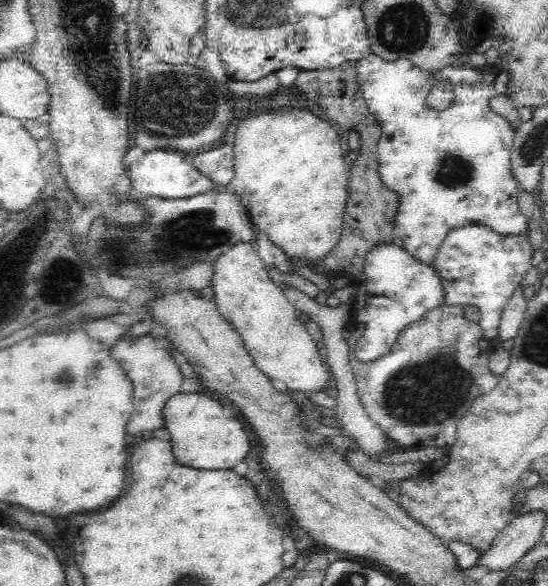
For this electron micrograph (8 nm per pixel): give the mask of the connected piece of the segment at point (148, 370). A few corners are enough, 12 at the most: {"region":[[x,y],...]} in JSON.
{"region":[[123,337],[112,360],[133,384],[130,436],[162,428],[183,385],[178,366],[150,338]]}

